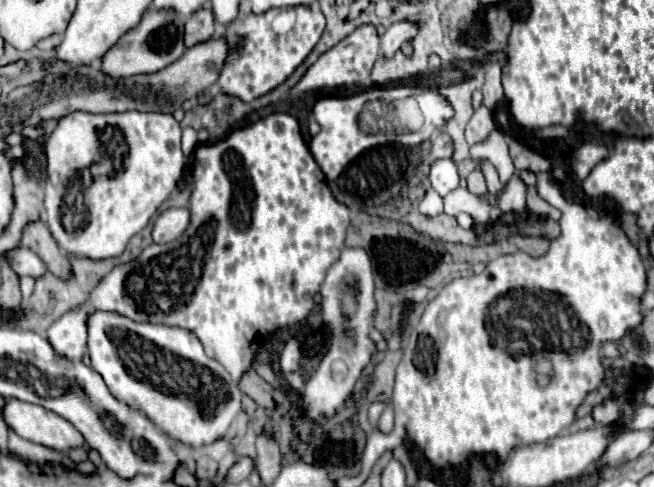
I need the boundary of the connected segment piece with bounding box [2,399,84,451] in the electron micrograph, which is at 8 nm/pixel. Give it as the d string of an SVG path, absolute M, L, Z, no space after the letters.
M10 399L4 405L2 415L10 429L14 429L20 437L32 443L52 447L58 451L68 451L72 447L84 445L84 437L80 435L80 431L74 429L72 423L40 405Z

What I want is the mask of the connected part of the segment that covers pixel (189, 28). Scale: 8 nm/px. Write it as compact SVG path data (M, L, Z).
M198 9L188 21L186 21L186 33L184 43L186 47L192 47L200 41L206 41L214 35L214 15L210 9Z

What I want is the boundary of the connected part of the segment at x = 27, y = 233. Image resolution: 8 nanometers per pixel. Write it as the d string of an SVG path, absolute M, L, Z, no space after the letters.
M34 221L28 223L22 231L22 241L20 245L32 249L34 253L38 253L38 257L46 263L46 267L58 275L58 277L66 277L70 271L70 263L68 257L62 253L62 249L58 247L56 239L52 237L50 229L46 227L46 223L42 221Z

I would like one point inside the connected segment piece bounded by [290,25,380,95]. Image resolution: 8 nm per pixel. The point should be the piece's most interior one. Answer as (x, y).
(349, 63)

